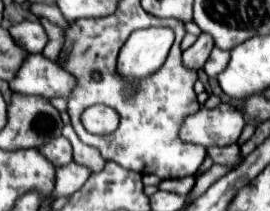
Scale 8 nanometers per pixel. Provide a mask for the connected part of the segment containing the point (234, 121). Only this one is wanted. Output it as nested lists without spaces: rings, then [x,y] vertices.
[[[220,103],[214,109],[202,107],[198,113],[186,117],[180,137],[182,141],[196,143],[202,147],[224,147],[238,141],[246,121],[240,109],[230,103]]]

